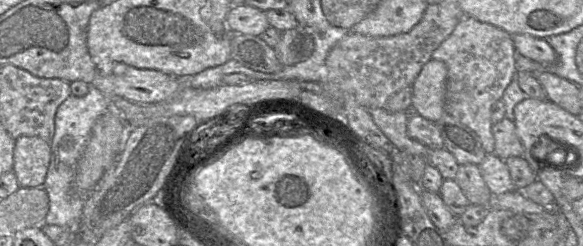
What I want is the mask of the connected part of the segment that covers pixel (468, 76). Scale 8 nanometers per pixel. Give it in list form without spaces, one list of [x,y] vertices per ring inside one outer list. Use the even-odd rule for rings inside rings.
[[[465,17],[432,53],[432,58],[444,62],[448,69],[445,112],[471,128],[480,138],[485,152],[493,153],[495,139],[492,132],[491,109],[493,104],[503,97],[505,89],[517,73],[512,35],[494,25],[480,22],[473,17]]]

